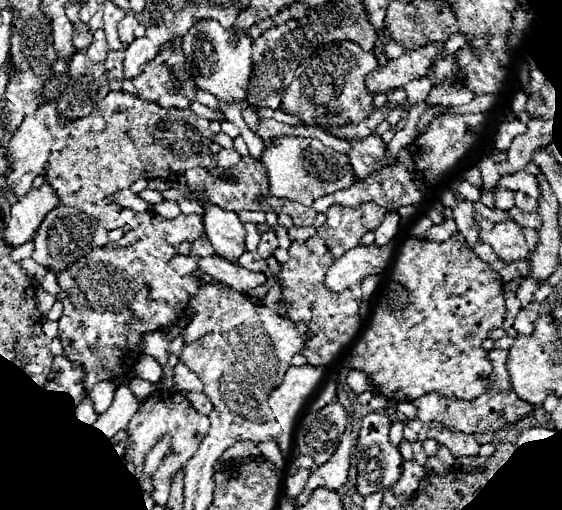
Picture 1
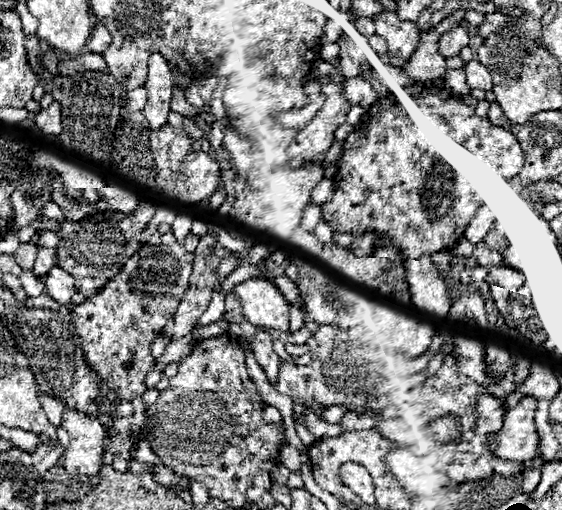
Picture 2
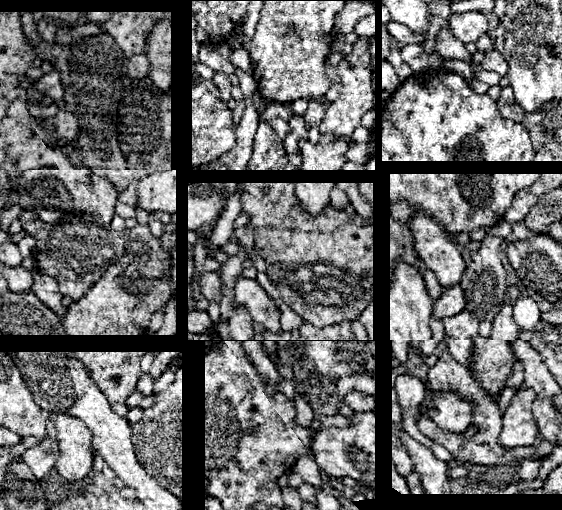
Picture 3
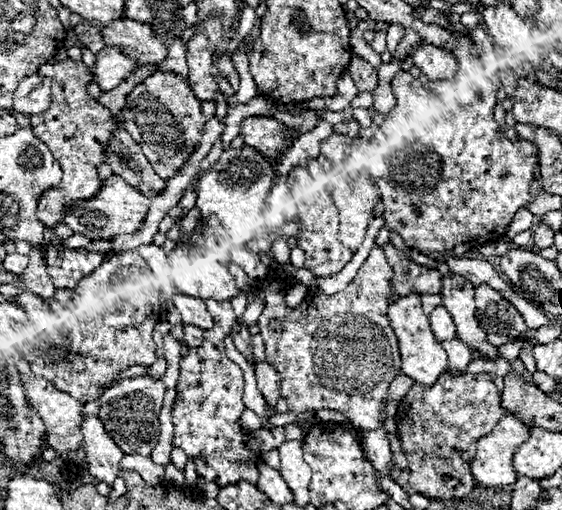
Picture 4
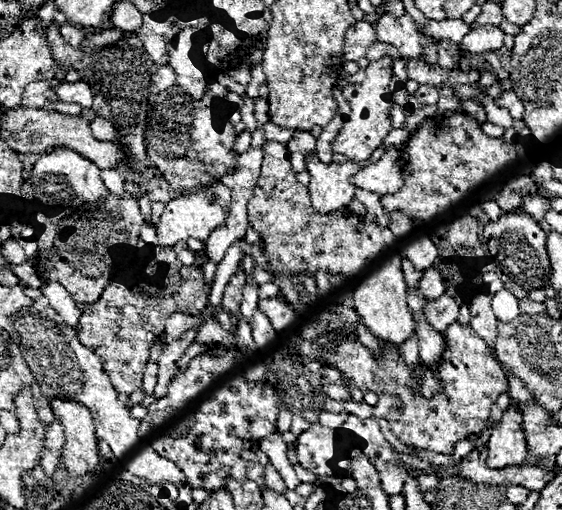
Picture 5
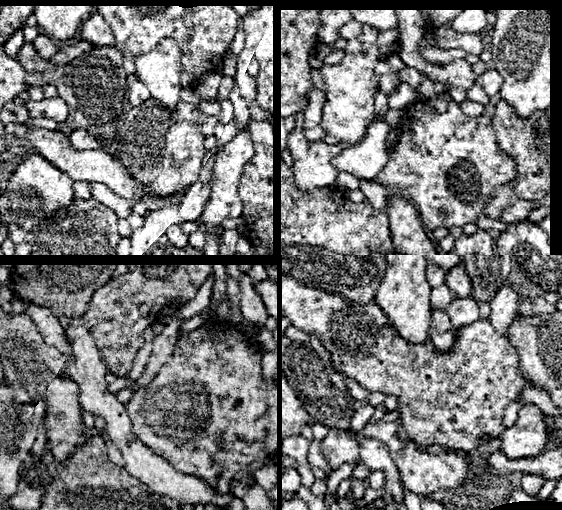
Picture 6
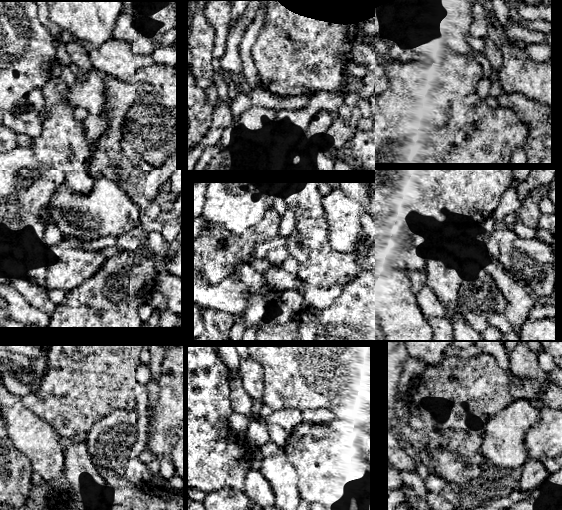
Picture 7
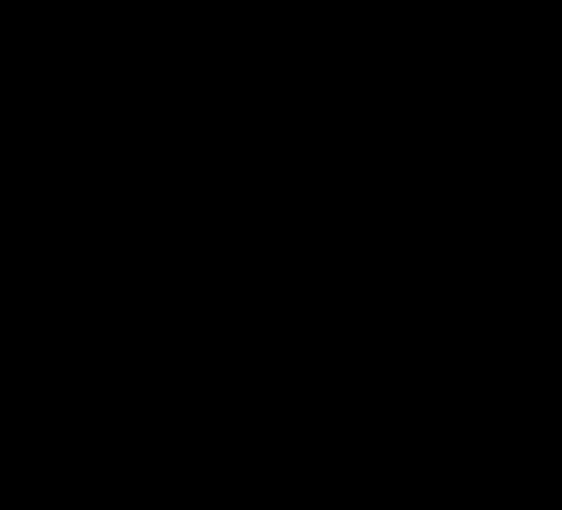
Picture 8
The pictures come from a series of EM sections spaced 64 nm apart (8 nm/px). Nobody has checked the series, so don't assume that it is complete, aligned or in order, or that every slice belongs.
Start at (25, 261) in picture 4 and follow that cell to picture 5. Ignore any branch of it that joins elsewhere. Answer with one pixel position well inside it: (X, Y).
(14, 253)

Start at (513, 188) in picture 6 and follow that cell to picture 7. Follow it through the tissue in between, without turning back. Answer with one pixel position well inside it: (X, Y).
(545, 125)

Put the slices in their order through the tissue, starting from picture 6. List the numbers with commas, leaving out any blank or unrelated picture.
6, 5, 3, 2, 1, 7, 4

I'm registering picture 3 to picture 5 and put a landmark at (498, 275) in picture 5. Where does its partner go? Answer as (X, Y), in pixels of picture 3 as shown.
(519, 287)

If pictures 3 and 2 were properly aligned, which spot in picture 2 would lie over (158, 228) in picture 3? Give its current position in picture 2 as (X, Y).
(194, 244)

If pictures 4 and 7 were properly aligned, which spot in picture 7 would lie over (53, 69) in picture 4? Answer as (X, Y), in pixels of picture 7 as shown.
(46, 89)

